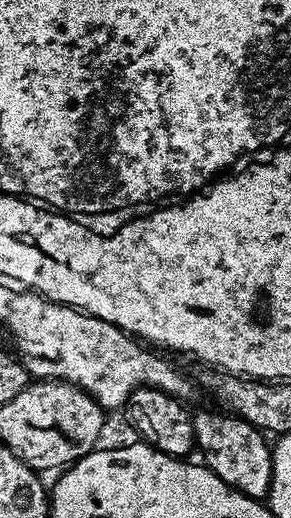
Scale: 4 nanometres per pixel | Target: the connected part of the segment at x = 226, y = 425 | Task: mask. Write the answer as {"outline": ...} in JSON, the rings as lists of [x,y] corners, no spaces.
{"outline":[[[200,411],[192,415],[192,428],[196,434],[196,447],[198,451],[204,454],[203,462],[218,477],[222,477],[222,481],[226,481],[226,485],[230,485],[235,491],[240,491],[244,495],[249,495],[251,499],[263,500],[267,496],[270,489],[270,481],[272,480],[272,447],[267,443],[265,432],[247,423],[231,413],[219,415],[216,411]]]}

